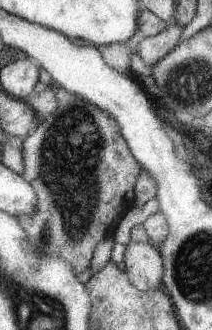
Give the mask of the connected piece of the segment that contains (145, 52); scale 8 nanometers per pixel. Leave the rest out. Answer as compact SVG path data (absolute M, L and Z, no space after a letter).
M170 19L162 33L147 37L138 43L136 53L147 65L153 67L162 57L166 57L174 49L179 42L184 27L184 25L178 25L176 19Z

